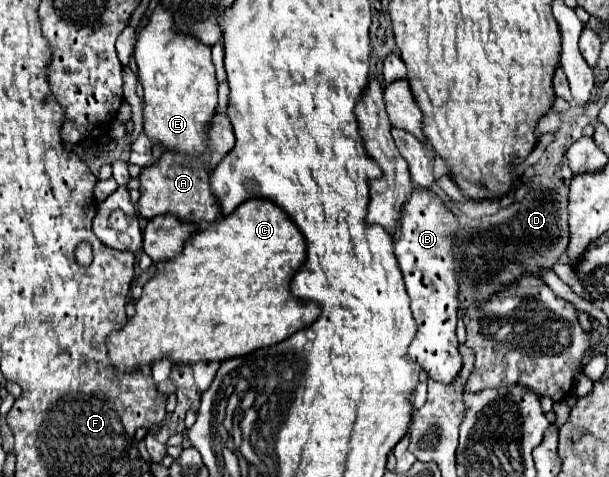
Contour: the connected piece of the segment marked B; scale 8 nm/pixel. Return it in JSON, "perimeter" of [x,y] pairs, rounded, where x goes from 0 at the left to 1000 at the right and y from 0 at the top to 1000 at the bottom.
{"perimeter":[[[681,394],[658,440],[655,491],[649,507],[649,537],[665,583],[668,616],[675,625],[675,654],[685,675],[685,704],[672,725],[672,746],[691,763],[704,792],[718,801],[744,801],[757,776],[754,717],[747,704],[750,675],[750,612],[754,587],[747,574],[747,491],[754,486],[750,453],[724,423],[724,415],[698,394]]]}

